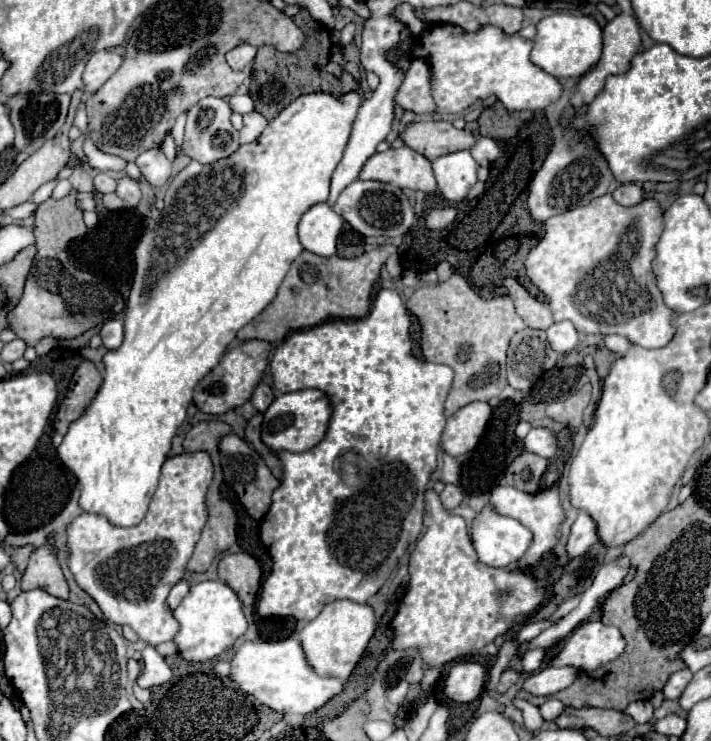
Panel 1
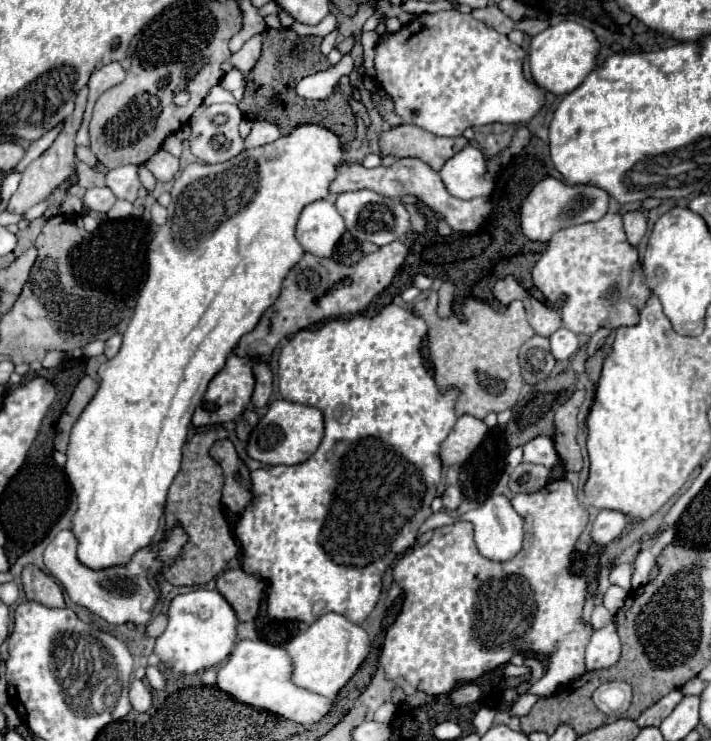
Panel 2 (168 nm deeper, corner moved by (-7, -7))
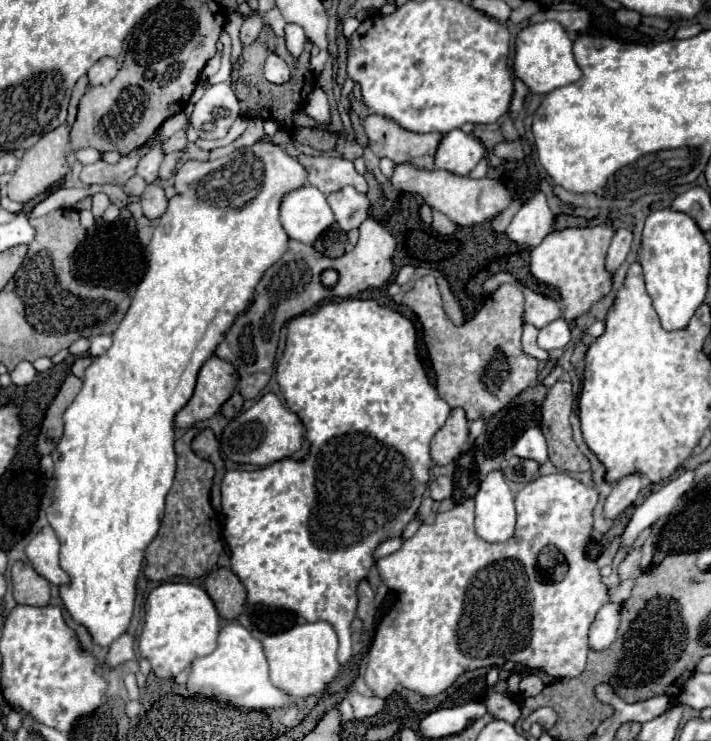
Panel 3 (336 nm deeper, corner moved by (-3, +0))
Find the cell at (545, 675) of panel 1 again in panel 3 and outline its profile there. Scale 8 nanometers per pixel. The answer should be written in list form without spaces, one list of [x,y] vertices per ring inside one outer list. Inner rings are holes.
[[[495,690],[487,692],[485,698],[485,706],[487,710],[497,718],[497,720],[505,720],[509,724],[515,724],[521,718],[521,708],[505,694],[499,694]]]

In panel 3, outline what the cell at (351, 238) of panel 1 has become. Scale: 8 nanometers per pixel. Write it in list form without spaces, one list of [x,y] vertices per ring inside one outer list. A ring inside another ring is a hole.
[[[331,226],[323,236],[323,254],[329,258],[337,258],[345,252],[345,232],[339,226]]]

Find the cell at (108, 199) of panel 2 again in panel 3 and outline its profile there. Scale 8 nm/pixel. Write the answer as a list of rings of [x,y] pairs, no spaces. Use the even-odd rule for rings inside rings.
[[[103,192],[93,194],[93,208],[91,208],[93,216],[95,216],[95,218],[101,218],[101,216],[103,216],[103,212],[107,210],[107,206],[109,206],[109,204],[111,204],[111,200],[107,198],[107,194],[103,194]]]

